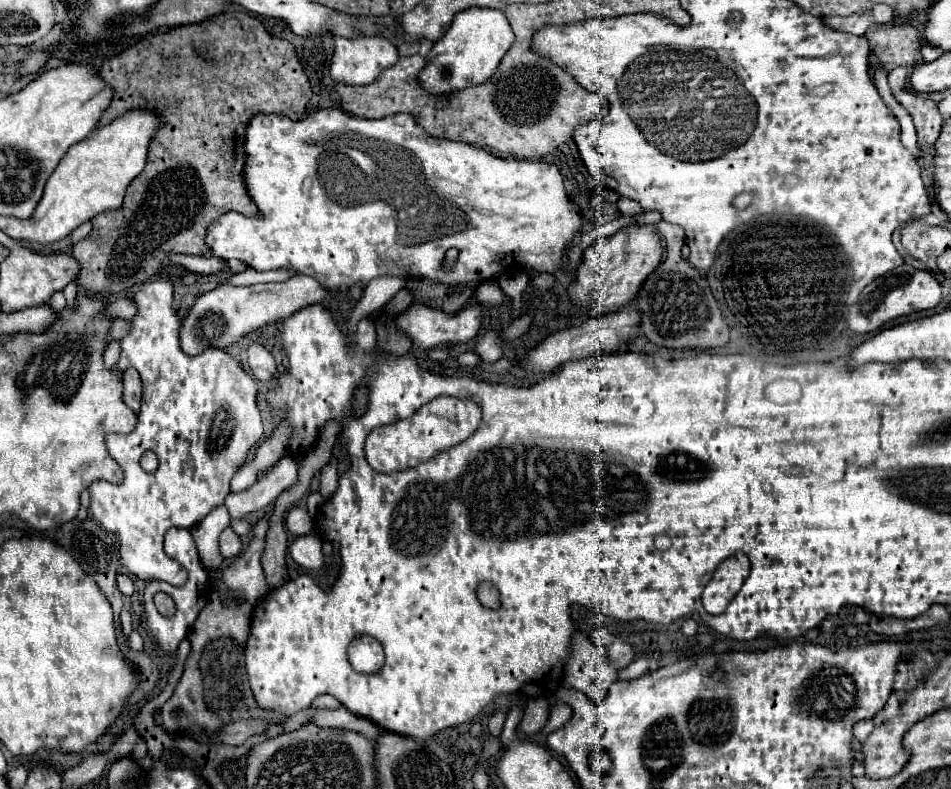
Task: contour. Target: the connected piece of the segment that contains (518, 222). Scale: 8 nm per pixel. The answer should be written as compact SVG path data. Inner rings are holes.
M320 109L312 115L308 115L304 121L292 121L282 115L256 115L250 121L250 127L246 131L246 185L250 191L250 197L262 211L262 217L244 217L240 213L226 213L222 219L218 219L214 225L210 225L206 235L206 245L212 249L212 255L220 259L240 259L248 267L256 271L272 271L272 269L294 269L302 275L314 277L326 291L340 291L350 289L354 285L366 285L368 281L384 275L394 277L426 277L430 281L438 281L444 285L464 285L464 283L476 283L480 279L500 277L504 275L504 259L510 257L510 261L522 265L522 269L536 269L540 273L556 273L562 267L562 255L572 245L574 235L582 229L582 217L578 205L570 201L566 195L562 175L556 169L556 165L542 163L542 161L516 161L516 159L500 159L490 155L488 151L448 141L448 139L436 139L424 131L422 125L418 125L416 117L410 113L398 113L394 117L386 119L358 119L342 109ZM446 185L462 185L468 189L466 197L458 197L458 189L450 189ZM448 249L458 249L458 261L452 271L442 271L442 259Z

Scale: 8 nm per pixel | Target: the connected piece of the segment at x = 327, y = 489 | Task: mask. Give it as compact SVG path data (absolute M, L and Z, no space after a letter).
M330 461L326 467L320 471L320 485L322 485L322 497L330 499L334 491L338 489L338 475L336 475L336 463Z

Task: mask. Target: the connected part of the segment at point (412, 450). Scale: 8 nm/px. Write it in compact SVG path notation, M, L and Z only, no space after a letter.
M440 395L430 403L422 405L412 417L370 431L364 443L366 459L376 471L404 471L416 467L438 451L444 451L448 447L458 445L462 439L468 439L468 435L476 431L480 419L482 411L474 401Z

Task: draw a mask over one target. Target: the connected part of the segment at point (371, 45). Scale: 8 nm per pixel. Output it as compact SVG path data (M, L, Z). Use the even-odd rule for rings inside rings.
M334 39L330 75L334 83L370 85L398 61L398 49L386 39Z

